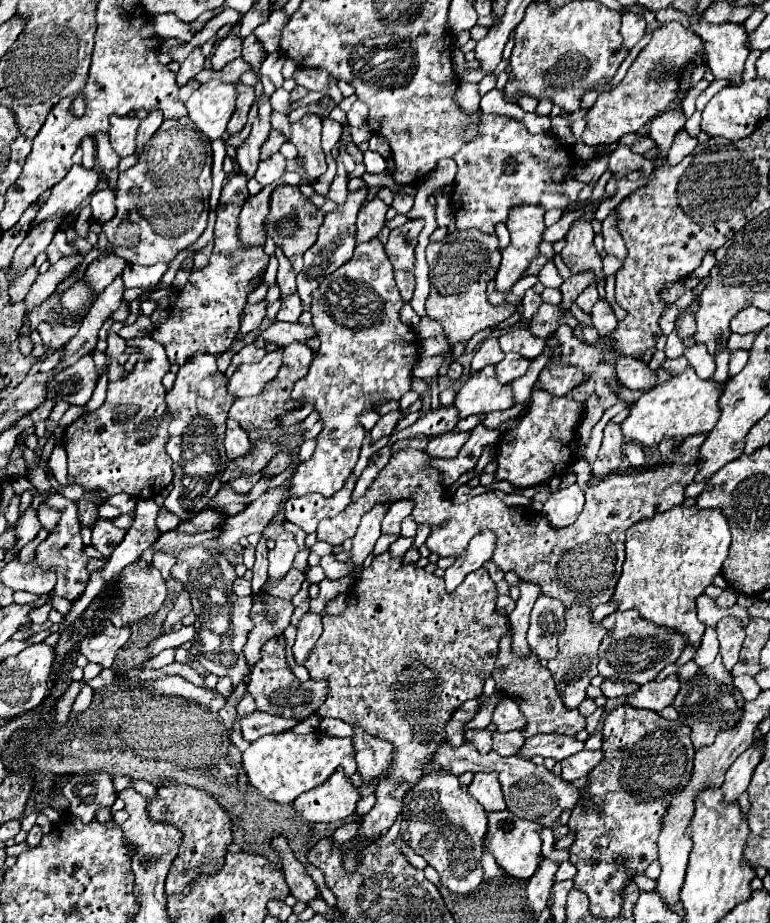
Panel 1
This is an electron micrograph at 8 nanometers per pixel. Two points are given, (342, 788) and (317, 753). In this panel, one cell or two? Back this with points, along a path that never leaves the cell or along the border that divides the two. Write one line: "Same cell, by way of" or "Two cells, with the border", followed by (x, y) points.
Two cells, with the border (299, 796), (304, 791), (310, 791), (310, 789), (318, 788), (318, 785), (323, 785), (339, 768), (343, 768), (345, 776), (350, 778)

